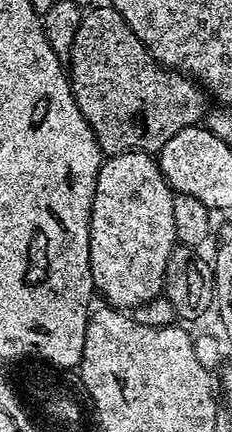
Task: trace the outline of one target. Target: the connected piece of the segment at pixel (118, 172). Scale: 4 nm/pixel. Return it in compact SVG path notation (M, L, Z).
M127 150L124 154L112 154L100 165L99 174L97 175L97 184L95 185L95 195L91 205L91 223L89 224L89 264L91 265L91 279L98 293L103 293L110 305L124 311L134 311L136 306L145 304L149 300L160 297L163 294L163 277L165 268L169 264L171 249L176 246L175 229L173 228L173 200L175 194L171 186L165 180L161 172L158 161L150 153L142 150Z

